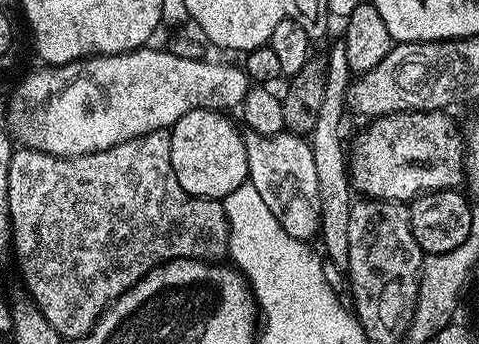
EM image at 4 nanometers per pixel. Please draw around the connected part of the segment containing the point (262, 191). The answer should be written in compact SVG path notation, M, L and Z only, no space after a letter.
M280 131L277 135L244 132L247 149L248 183L255 185L259 197L271 209L275 221L291 237L309 241L320 232L319 180L315 173L315 156L308 138Z

